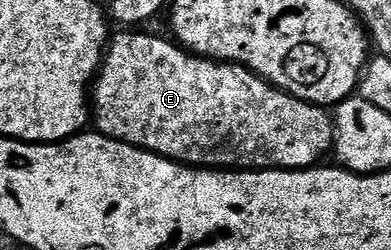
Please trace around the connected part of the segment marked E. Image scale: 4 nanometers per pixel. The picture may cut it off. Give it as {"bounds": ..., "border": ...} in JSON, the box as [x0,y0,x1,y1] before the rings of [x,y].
{"bounds":[89,29,335,169],"border":[[[123,29],[120,35],[110,40],[103,57],[103,64],[99,67],[99,74],[95,76],[93,90],[89,95],[89,103],[93,108],[93,127],[100,135],[128,143],[134,147],[142,147],[145,151],[152,151],[166,159],[173,159],[177,163],[185,163],[192,167],[209,167],[212,169],[302,169],[313,167],[320,162],[323,154],[332,150],[335,142],[335,121],[332,112],[326,107],[319,107],[304,99],[293,97],[287,91],[256,75],[250,67],[242,67],[239,63],[228,63],[218,59],[204,59],[182,47],[170,38],[162,39],[159,35],[146,35],[143,29]]]}

